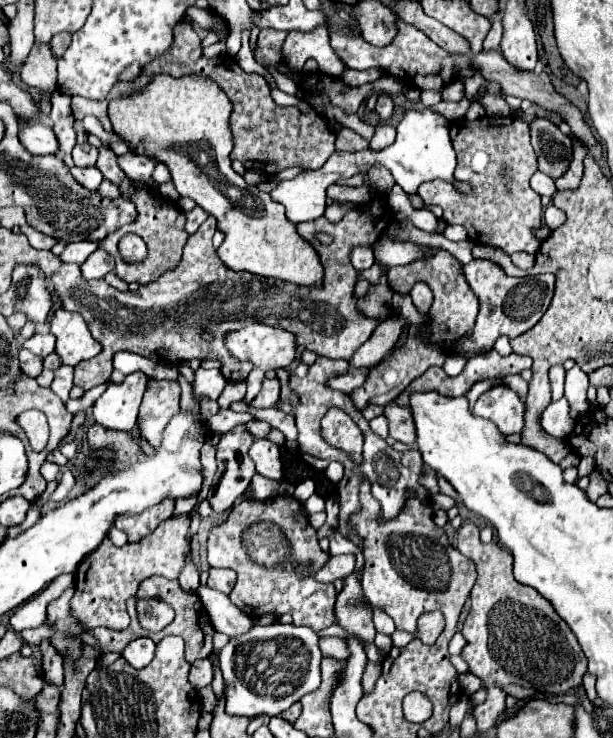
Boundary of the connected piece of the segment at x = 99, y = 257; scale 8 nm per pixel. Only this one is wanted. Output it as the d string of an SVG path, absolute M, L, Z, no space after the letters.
M102 248L90 254L90 258L82 264L84 278L104 278L112 270L114 270L114 258Z

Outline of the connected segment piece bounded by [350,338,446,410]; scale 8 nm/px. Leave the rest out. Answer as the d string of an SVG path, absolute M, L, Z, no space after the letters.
M406 338L404 344L392 348L380 364L370 368L370 376L366 376L366 382L362 384L362 388L356 388L354 392L350 392L350 400L354 400L354 406L358 410L364 410L368 404L388 404L396 400L410 386L414 378L422 376L430 366L442 366L444 360L446 360L446 354L440 352L440 348L422 344L422 340L418 338Z

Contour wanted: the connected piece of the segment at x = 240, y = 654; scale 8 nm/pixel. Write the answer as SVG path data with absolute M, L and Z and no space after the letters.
M254 624L246 636L236 636L220 650L220 670L226 684L226 712L234 716L278 716L304 694L320 686L318 634L294 624Z

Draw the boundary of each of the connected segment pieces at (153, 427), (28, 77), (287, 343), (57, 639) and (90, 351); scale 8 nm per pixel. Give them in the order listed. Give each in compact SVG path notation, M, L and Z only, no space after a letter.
M150 380L150 384L144 392L142 404L140 404L140 414L138 414L138 420L136 420L136 428L146 438L146 442L156 448L156 446L160 446L160 438L162 438L162 432L164 432L168 420L178 410L180 410L180 386L178 386L178 382L176 380L160 380L160 382Z
M34 42L30 56L20 66L20 78L26 86L34 86L42 92L56 90L56 58L50 44Z
M250 324L242 330L236 330L236 332L230 332L226 334L226 346L230 350L232 356L240 358L240 360L248 360L254 364L254 370L250 372L248 376L248 390L246 390L246 396L244 396L244 404L248 406L256 394L260 392L260 386L262 386L262 380L264 380L264 374L266 370L274 370L274 368L286 368L294 362L296 358L296 344L294 344L294 334L290 334L288 330L282 330L282 328L266 328L266 324Z
M74 587L67 588L62 592L58 600L54 600L48 606L48 622L50 626L38 626L32 630L24 630L22 638L28 644L40 644L42 640L50 640L62 656L78 658L82 654L82 642L78 634L82 628L78 628L78 622L70 614L70 602L74 595Z
M64 308L56 310L50 320L50 332L56 336L56 354L62 364L76 366L98 354L100 344L92 338L82 316Z

